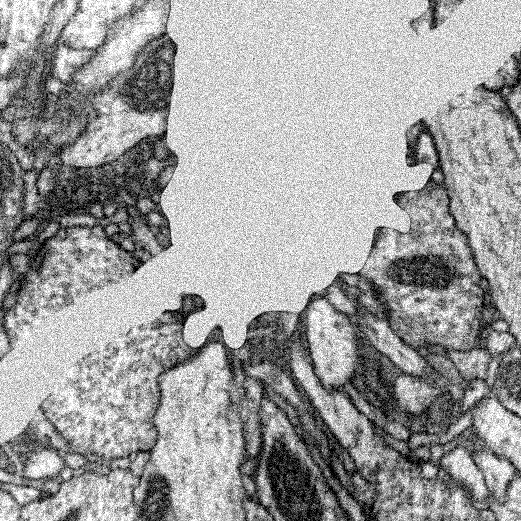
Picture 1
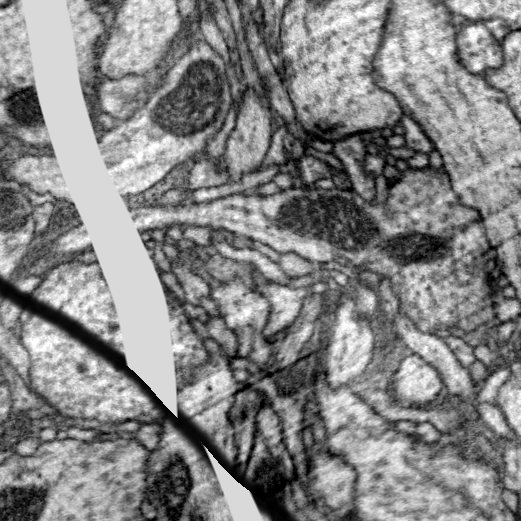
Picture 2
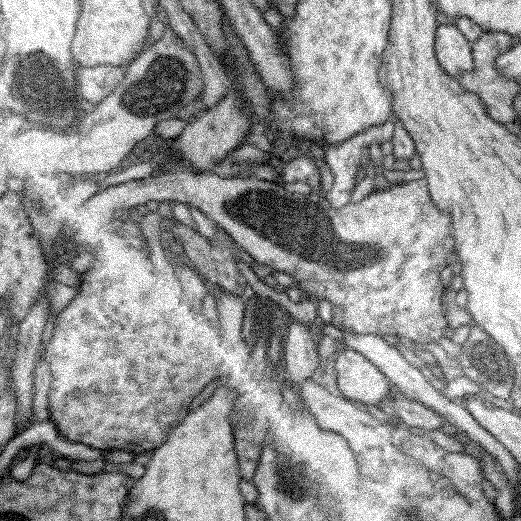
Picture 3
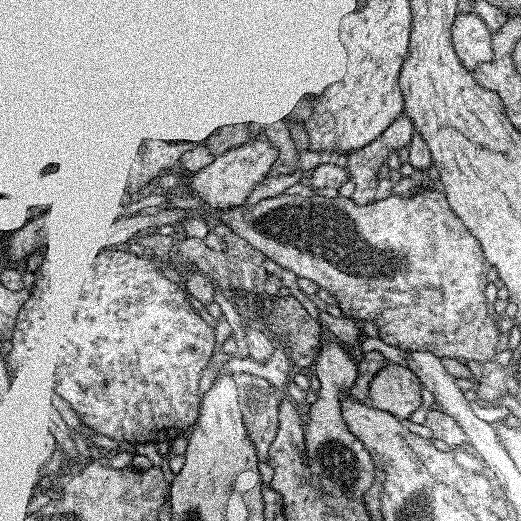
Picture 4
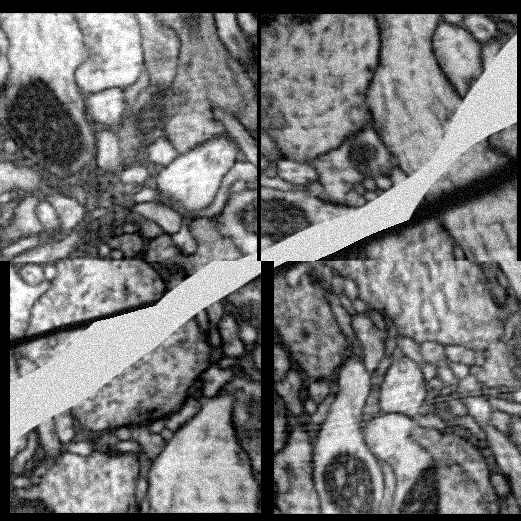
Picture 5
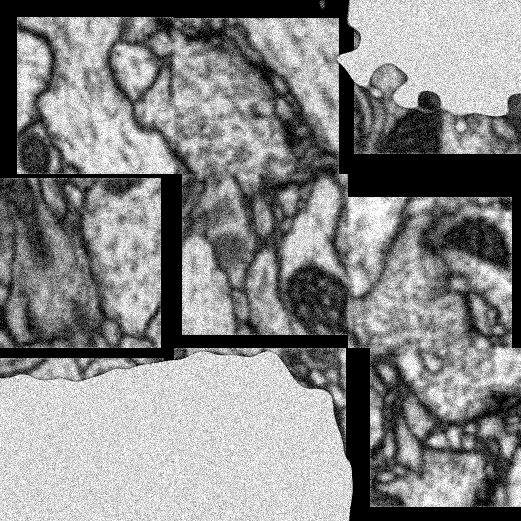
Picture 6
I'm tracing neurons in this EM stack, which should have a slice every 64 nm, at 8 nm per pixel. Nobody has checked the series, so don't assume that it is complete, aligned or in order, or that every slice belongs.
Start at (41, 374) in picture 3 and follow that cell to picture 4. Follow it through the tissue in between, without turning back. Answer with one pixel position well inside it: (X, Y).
(72, 419)

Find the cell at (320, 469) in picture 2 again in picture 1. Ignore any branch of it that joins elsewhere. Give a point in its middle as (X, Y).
(365, 492)

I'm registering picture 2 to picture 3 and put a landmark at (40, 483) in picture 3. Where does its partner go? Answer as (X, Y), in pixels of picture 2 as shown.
(48, 456)

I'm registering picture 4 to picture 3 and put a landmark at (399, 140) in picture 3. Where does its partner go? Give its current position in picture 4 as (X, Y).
(416, 142)

